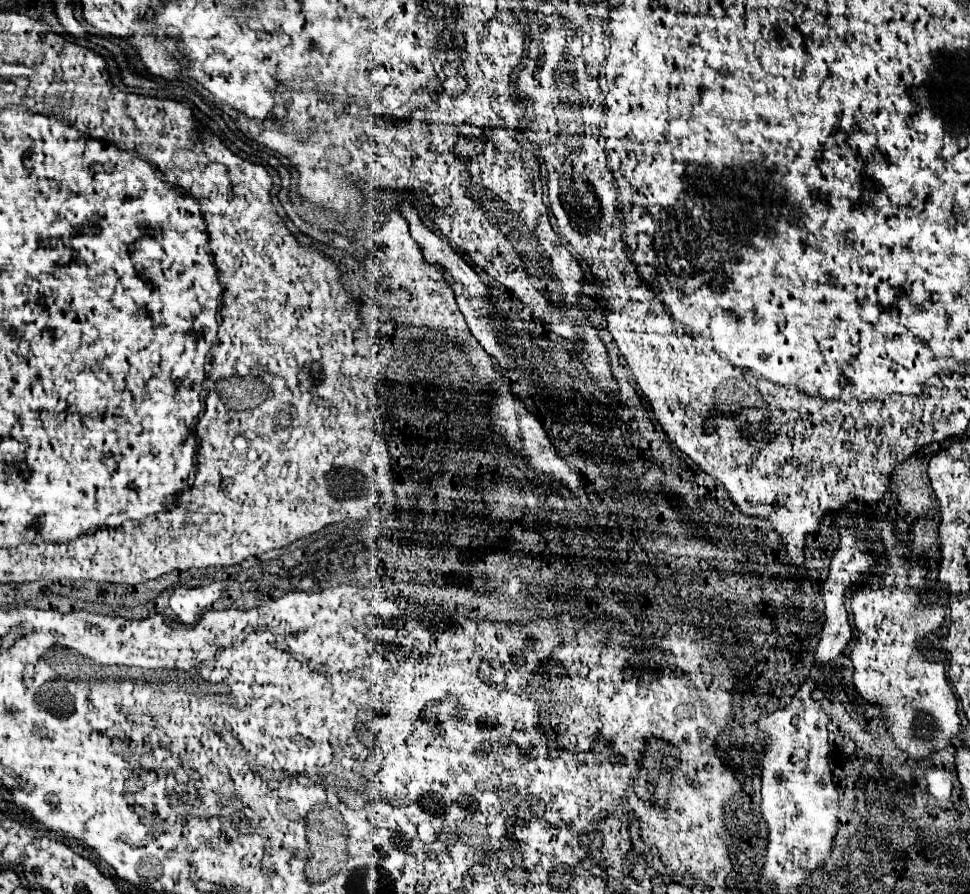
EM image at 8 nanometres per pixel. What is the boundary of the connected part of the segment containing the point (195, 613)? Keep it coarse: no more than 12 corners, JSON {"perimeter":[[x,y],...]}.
{"perimeter":[[224,582],[176,588],[172,610],[184,624],[196,624],[224,594]]}

